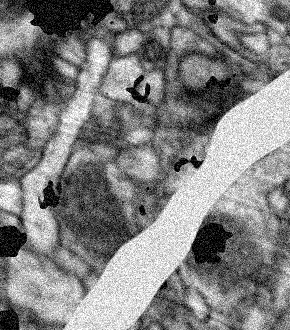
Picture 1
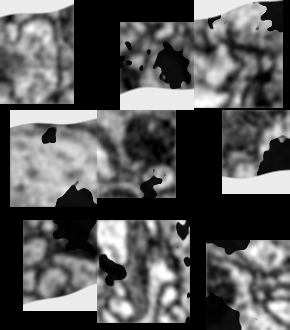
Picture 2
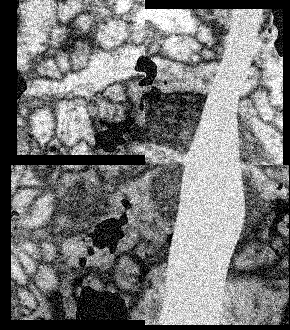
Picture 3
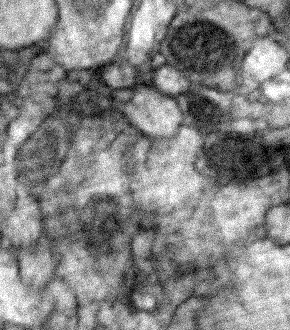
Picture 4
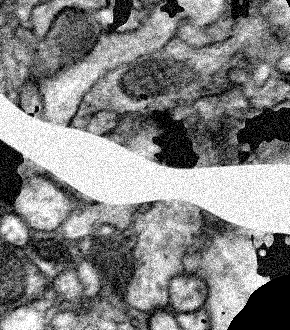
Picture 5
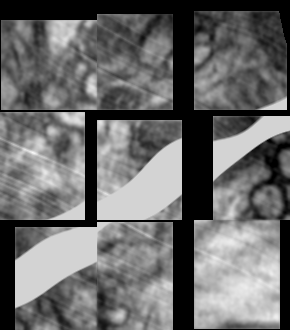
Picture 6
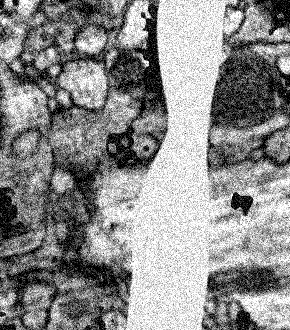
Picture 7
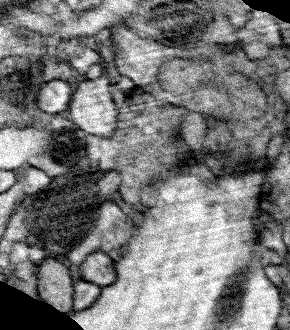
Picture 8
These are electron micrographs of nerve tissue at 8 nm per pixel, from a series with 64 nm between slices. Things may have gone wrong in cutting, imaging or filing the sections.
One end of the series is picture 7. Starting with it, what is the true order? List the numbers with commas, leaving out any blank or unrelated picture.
7, 8, 2, 6, 4, 5, 3, 1

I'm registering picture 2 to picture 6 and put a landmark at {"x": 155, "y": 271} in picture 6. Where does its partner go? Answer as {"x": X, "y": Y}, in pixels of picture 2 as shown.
{"x": 203, "y": 80}

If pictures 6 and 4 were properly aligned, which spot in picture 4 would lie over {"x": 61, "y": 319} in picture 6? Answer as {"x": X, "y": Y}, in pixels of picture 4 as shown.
{"x": 54, "y": 273}

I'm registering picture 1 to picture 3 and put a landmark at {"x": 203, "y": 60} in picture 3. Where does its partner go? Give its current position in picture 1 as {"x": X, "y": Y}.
{"x": 19, "y": 217}

